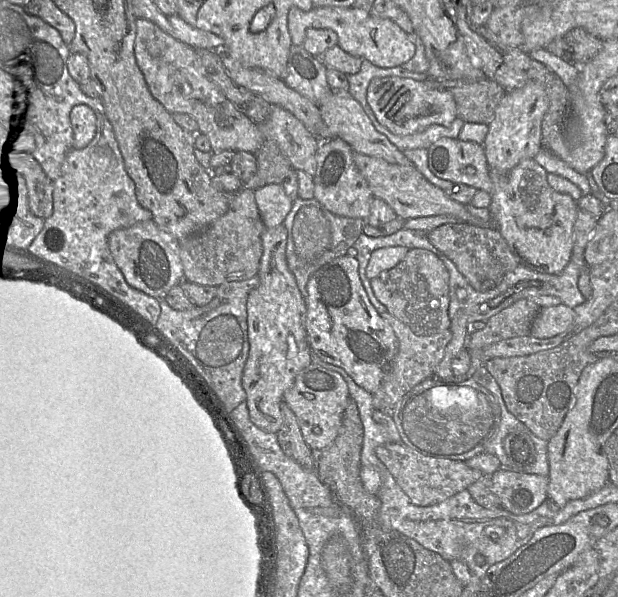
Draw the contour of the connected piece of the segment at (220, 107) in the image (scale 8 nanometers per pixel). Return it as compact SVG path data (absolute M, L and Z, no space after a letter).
M136 18L135 26L136 39L134 53L137 65L144 76L153 98L161 103L172 115L176 113L190 115L197 122L200 133L208 138L212 153L232 150L234 152L249 152L255 155L265 141L258 128L258 124L241 113L207 77L197 56L196 49L176 40L147 19Z

